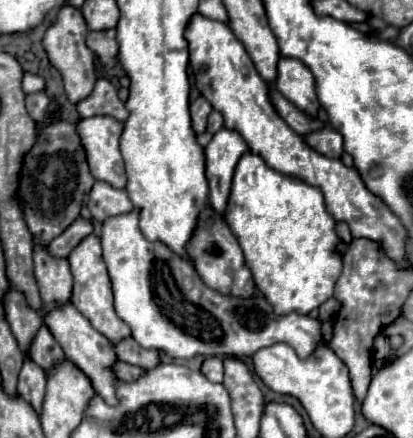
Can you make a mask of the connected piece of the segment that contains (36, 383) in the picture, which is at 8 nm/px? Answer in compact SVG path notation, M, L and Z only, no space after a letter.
M26 360L18 378L18 394L28 402L38 414L42 414L44 394L46 394L46 372L40 370L32 360Z

